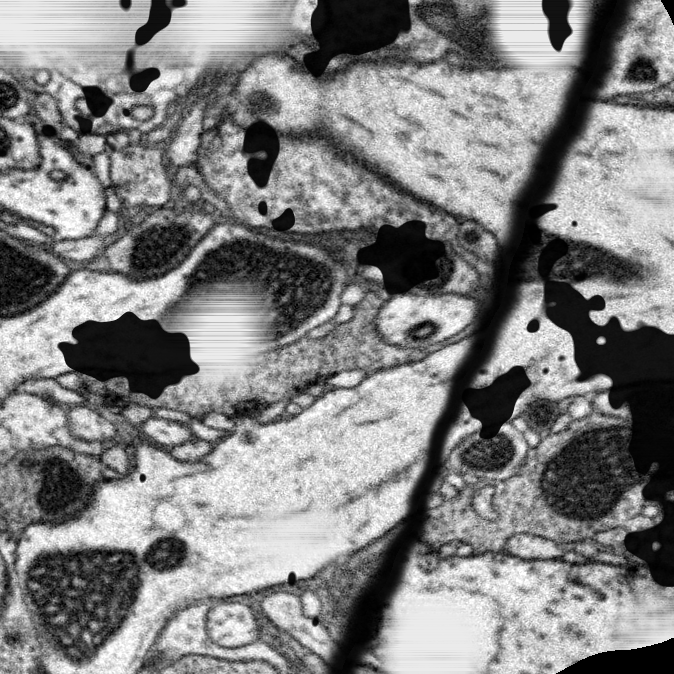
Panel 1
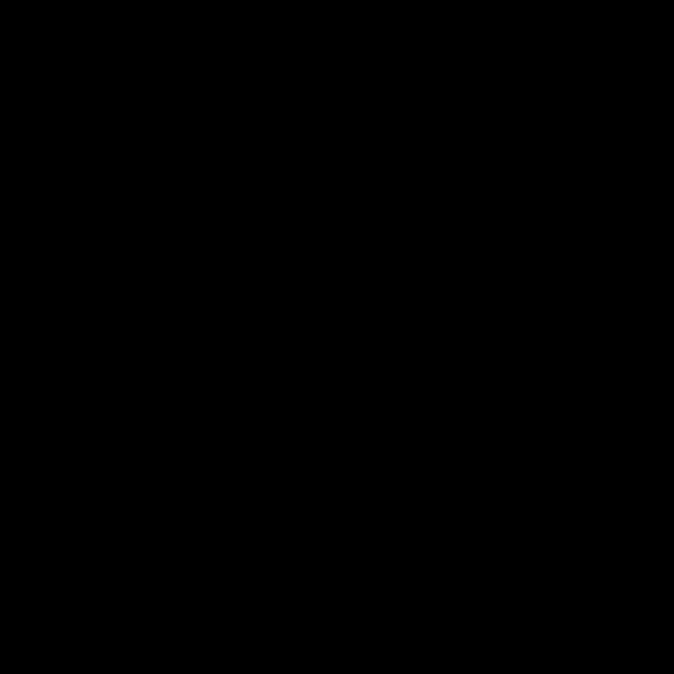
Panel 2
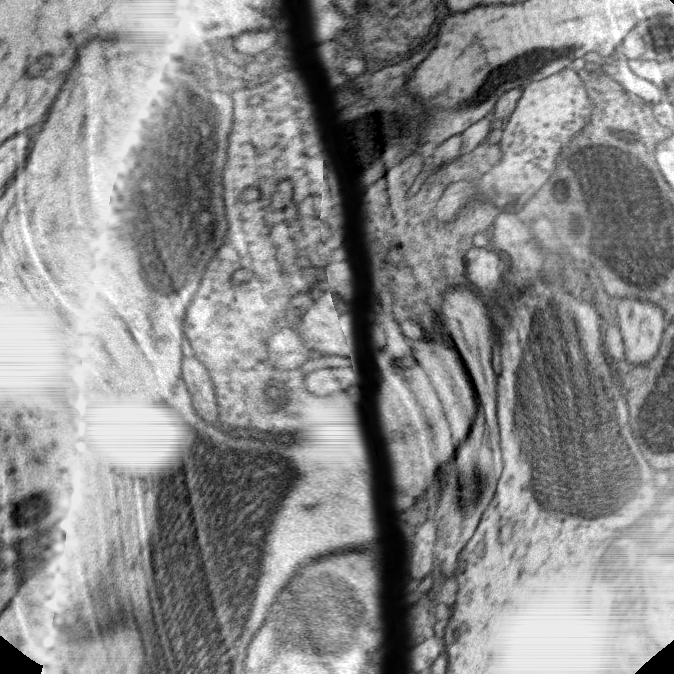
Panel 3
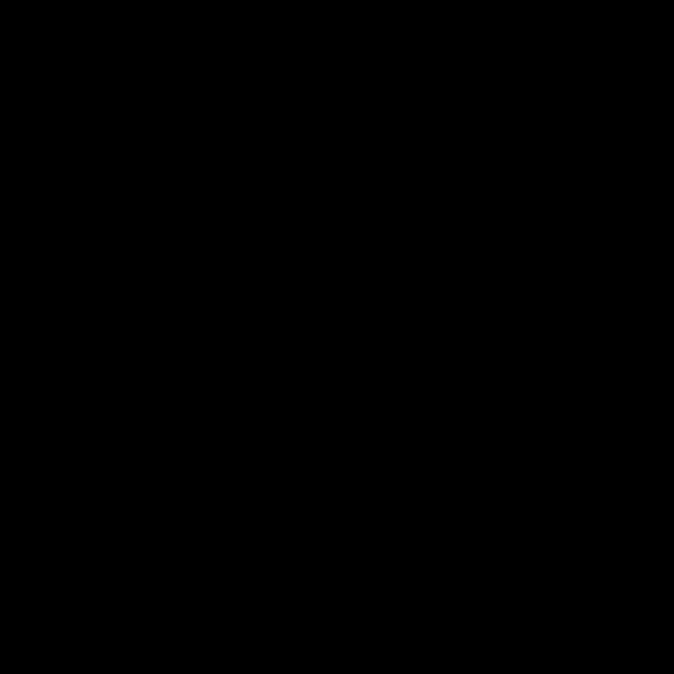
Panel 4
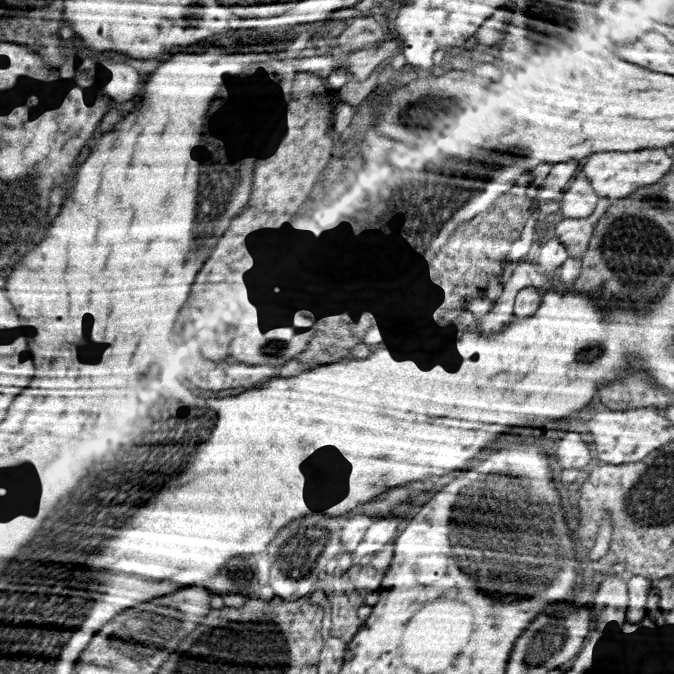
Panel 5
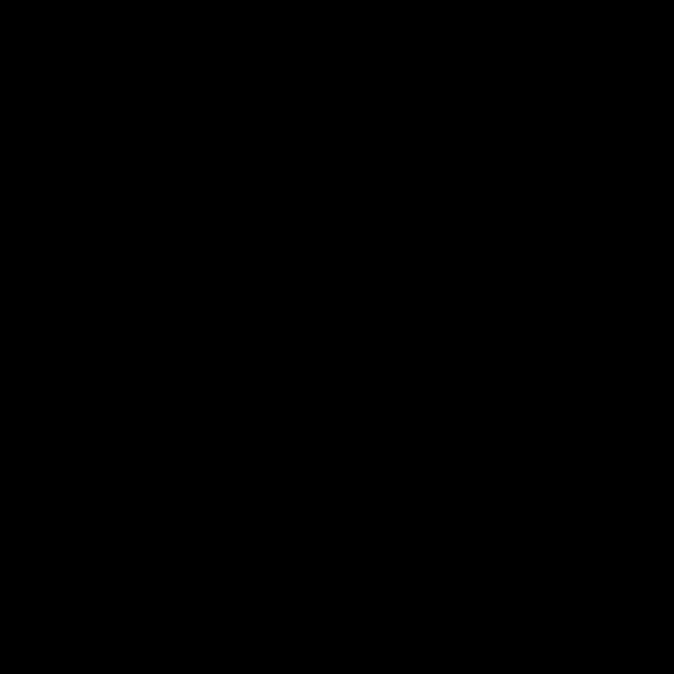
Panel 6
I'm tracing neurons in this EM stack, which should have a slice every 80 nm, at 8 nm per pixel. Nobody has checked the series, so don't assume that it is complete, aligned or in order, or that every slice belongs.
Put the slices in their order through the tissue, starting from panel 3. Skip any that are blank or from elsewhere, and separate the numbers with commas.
3, 5, 1

